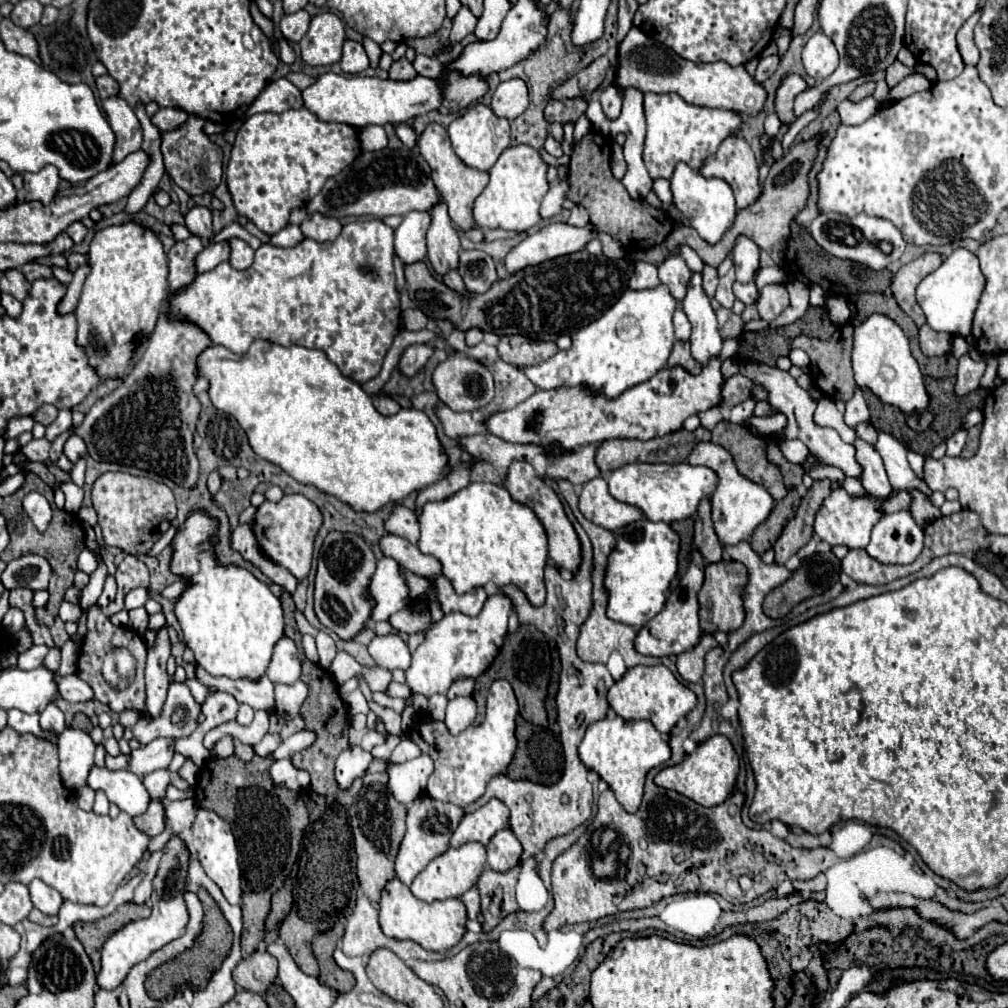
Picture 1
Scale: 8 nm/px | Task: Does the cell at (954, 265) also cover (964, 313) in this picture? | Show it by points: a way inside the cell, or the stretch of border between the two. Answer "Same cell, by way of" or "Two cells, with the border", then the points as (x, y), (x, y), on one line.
Same cell, by way of (960, 288)

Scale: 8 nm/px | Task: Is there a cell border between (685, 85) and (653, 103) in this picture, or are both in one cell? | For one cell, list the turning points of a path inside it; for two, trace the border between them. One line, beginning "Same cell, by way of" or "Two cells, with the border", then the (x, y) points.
Two cells, with the border (644, 94), (677, 93), (686, 103), (691, 103), (692, 105), (737, 112)

